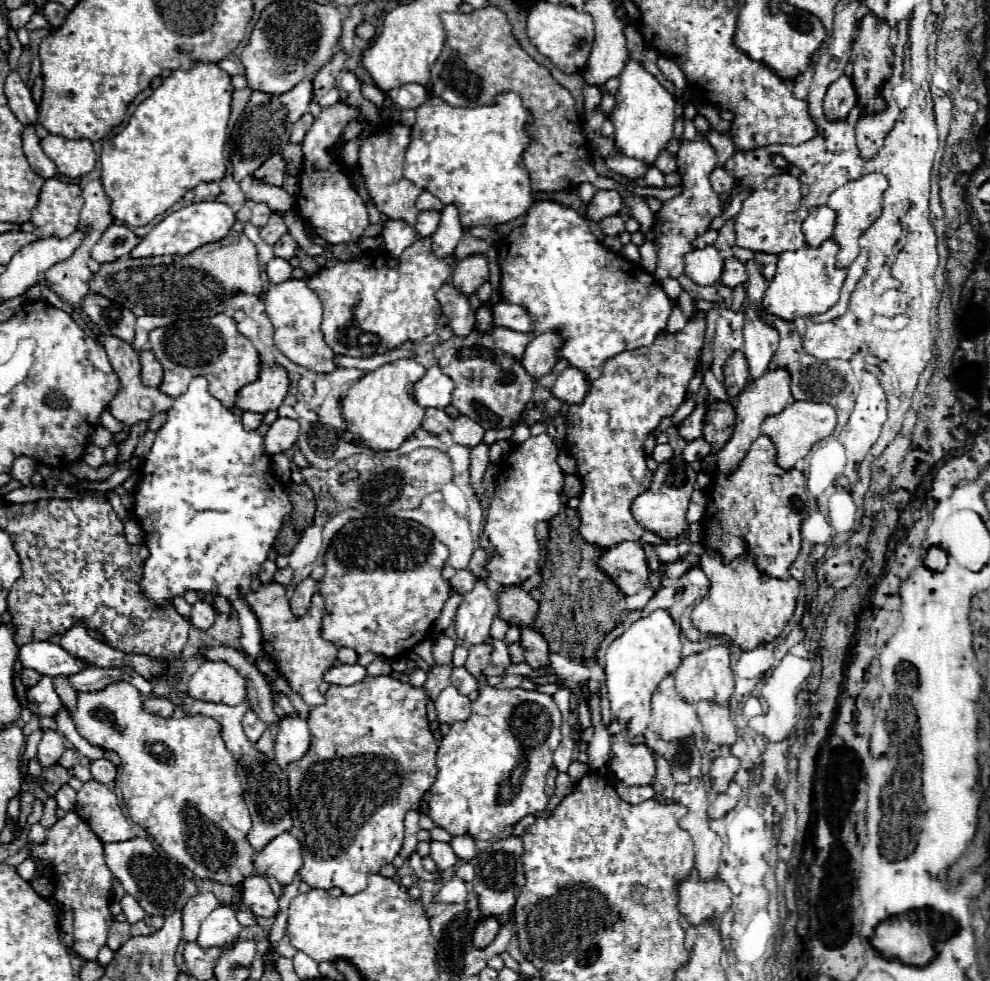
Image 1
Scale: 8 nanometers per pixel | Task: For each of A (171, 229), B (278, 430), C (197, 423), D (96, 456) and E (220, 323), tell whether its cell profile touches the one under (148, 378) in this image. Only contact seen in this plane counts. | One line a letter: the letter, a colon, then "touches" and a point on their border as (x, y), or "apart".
A: apart
B: apart
C: apart
D: apart
E: touches (160, 365)

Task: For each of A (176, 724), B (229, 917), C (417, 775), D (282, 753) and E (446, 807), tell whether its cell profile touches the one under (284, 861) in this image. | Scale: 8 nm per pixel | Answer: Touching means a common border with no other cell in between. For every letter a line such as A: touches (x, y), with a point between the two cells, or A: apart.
A: touches (253, 863)
B: apart
C: touches (301, 849)
D: apart
E: apart

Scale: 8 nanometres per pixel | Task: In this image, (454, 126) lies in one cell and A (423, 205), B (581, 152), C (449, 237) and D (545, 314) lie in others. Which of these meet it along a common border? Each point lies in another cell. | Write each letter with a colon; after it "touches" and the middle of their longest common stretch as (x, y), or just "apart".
A: touches (434, 195)
B: touches (491, 103)
C: touches (457, 212)
D: touches (528, 209)

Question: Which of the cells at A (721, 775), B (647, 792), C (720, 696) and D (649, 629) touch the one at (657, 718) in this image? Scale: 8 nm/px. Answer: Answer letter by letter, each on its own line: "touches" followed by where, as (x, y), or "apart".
A: apart
B: apart
C: touches (679, 693)
D: touches (651, 699)

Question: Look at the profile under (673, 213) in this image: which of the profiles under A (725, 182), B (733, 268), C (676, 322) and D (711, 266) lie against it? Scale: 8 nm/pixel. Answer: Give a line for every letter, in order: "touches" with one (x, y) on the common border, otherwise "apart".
A: touches (711, 185)
B: apart
C: apart
D: touches (683, 260)

